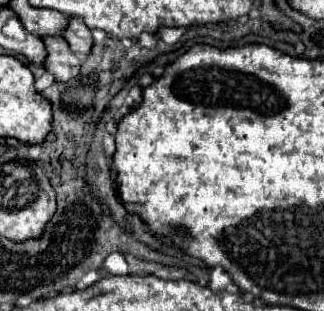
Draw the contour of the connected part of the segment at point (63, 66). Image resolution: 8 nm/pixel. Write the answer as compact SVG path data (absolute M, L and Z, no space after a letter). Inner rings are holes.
M46 36L42 40L44 40L46 50L48 50L48 58L46 58L44 68L54 72L58 82L68 82L68 80L76 78L80 74L82 62L70 50L68 42L64 38L54 38L54 36Z

